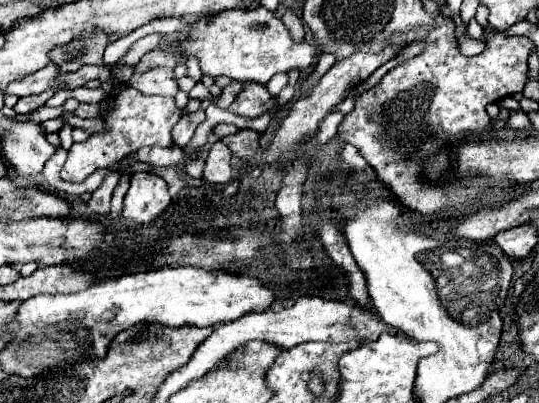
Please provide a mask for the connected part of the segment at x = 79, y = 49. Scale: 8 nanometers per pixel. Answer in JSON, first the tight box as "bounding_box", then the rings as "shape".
{"bounding_box":[51,37,107,73],"shape":[[[85,37],[83,41],[73,41],[63,49],[55,49],[55,53],[51,53],[51,61],[59,65],[63,73],[77,71],[87,63],[105,65],[103,63],[105,47],[107,41],[103,41],[103,37]]]}

